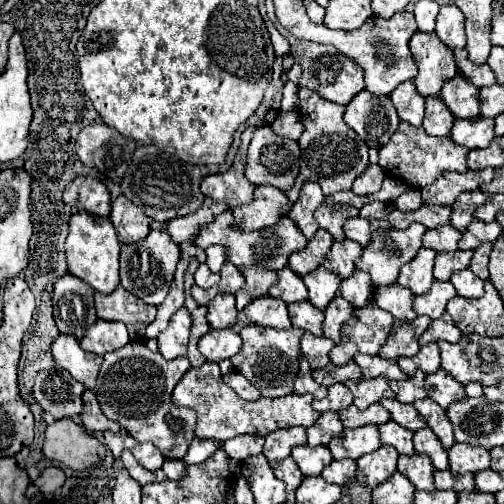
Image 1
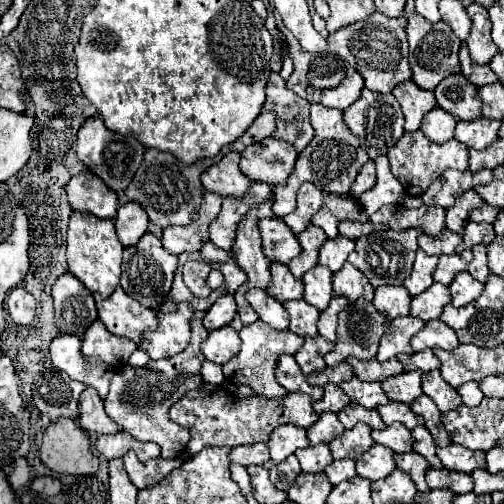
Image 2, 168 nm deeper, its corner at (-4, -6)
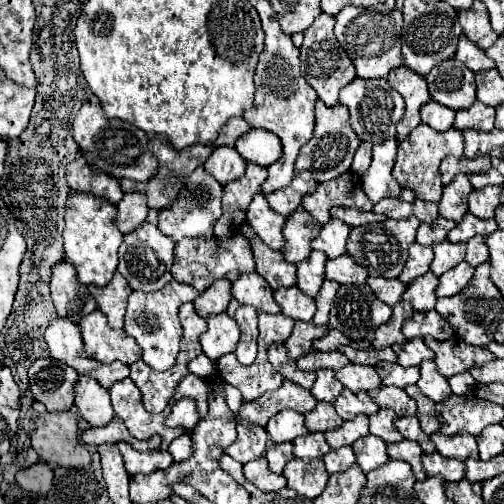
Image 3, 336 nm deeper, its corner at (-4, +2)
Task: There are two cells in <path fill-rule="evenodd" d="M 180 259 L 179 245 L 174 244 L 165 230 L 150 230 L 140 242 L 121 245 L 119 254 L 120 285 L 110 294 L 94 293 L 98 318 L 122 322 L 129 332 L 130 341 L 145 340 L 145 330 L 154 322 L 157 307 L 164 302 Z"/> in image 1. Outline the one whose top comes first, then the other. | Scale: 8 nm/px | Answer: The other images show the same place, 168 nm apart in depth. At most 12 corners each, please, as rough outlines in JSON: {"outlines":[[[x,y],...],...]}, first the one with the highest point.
{"outlines":[[[167,229],[121,245],[120,285],[158,307],[179,245]],[[121,285],[95,292],[98,318],[122,322],[130,341],[145,340],[157,307]]]}

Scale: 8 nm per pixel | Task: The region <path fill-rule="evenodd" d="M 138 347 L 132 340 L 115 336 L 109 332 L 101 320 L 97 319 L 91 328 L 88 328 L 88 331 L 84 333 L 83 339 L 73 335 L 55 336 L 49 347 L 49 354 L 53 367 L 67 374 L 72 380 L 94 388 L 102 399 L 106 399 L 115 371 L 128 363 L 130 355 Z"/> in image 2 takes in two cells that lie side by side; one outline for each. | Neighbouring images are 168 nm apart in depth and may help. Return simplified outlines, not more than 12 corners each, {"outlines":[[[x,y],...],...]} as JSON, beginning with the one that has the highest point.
{"outlines":[[[97,319],[84,333],[83,356],[117,370],[138,347]],[[55,336],[52,366],[106,399],[116,370],[83,356],[82,339]]]}

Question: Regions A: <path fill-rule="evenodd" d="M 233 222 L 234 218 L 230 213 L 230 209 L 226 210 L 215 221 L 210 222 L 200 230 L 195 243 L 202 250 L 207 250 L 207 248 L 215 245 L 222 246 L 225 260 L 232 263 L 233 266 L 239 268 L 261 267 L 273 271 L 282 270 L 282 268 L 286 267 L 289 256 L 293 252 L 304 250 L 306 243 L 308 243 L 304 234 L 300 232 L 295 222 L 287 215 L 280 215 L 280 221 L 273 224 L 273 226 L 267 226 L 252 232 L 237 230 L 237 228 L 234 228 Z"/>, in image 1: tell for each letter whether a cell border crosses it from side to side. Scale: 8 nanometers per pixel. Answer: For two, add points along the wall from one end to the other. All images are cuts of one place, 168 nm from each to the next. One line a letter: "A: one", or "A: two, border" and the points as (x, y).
A: one

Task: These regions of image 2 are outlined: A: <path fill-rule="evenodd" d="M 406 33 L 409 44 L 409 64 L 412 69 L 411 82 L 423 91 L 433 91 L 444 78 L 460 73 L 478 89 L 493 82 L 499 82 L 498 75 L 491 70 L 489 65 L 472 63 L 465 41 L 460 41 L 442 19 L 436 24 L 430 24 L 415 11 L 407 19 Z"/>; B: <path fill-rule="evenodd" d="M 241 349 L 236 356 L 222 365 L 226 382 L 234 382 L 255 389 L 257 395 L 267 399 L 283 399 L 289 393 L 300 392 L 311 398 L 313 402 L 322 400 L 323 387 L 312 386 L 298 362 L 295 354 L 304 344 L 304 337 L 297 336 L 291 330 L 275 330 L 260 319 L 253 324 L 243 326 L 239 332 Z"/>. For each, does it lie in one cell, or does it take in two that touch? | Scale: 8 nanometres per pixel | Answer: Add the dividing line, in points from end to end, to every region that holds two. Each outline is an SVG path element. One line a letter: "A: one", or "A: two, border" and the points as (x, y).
A: two, border (461, 41), (458, 48), (458, 61), (461, 72)
B: two, border (294, 355), (283, 354), (276, 363), (275, 377), (289, 392)

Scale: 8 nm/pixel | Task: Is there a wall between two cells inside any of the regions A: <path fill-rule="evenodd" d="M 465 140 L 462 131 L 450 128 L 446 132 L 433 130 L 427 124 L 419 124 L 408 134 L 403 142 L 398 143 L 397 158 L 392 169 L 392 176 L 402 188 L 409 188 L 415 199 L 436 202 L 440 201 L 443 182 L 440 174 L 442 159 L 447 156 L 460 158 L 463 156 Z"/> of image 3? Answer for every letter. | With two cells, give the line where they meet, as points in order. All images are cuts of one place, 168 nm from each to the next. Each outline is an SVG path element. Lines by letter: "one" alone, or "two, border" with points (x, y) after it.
A: one

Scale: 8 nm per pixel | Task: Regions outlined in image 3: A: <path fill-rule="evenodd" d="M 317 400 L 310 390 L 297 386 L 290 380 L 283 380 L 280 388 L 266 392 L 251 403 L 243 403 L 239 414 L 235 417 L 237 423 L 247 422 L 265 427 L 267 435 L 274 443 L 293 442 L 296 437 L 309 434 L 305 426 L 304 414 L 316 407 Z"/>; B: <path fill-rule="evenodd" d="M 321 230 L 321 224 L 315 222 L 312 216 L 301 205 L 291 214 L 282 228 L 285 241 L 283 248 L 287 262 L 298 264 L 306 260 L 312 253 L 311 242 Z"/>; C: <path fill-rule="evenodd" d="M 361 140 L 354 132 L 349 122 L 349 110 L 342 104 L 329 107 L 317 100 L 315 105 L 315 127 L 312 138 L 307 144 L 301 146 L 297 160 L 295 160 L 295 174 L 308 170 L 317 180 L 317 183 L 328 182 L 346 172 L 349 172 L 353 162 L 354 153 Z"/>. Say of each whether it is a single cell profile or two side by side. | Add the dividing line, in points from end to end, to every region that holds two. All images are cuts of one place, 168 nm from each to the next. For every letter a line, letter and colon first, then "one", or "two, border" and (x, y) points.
A: two, border (303, 414), (289, 408), (284, 408), (278, 411), (265, 426)
B: one
C: one

